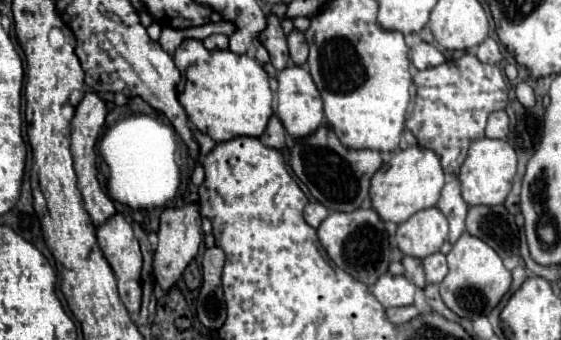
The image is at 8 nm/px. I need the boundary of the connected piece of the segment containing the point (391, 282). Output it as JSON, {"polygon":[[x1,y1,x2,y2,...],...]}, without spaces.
{"polygon":[[383,274,379,282,373,286,373,296,385,306,409,306,413,304,413,294,415,294,415,284,409,282,405,276,393,276,393,274]]}

